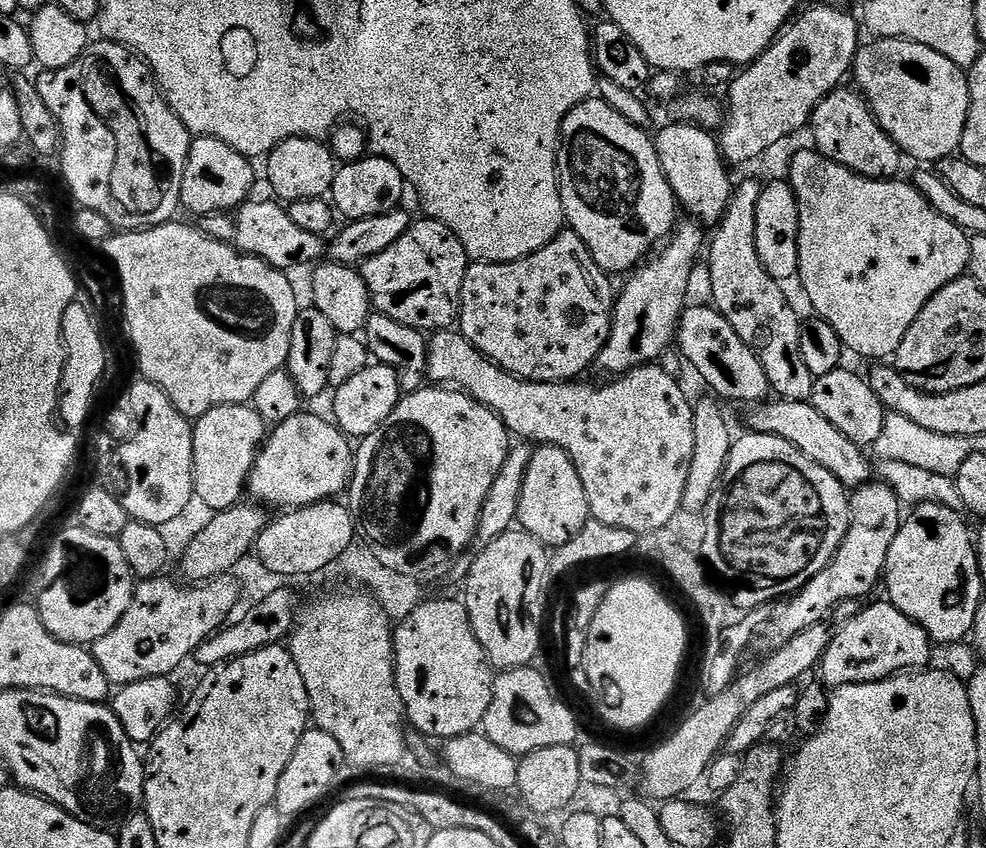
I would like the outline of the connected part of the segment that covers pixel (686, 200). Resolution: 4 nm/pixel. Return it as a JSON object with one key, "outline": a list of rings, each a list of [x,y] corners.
{"outline":[[[668,122],[660,133],[655,133],[654,143],[658,162],[674,190],[677,205],[683,211],[685,208],[692,215],[689,217],[701,225],[719,224],[732,197],[734,180],[728,177],[730,168],[717,137],[709,129],[697,128],[695,124]]]}

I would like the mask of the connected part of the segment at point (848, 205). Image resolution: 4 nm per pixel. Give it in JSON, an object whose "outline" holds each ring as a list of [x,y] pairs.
{"outline":[[[815,150],[798,153],[793,158],[792,165],[788,168],[786,179],[792,185],[794,194],[798,198],[798,214],[800,215],[800,233],[798,234],[800,271],[798,273],[798,284],[804,287],[804,292],[808,295],[813,310],[816,311],[813,313],[819,319],[830,322],[830,326],[834,326],[834,330],[844,346],[856,350],[868,362],[884,362],[887,361],[884,360],[887,356],[888,359],[895,357],[898,346],[902,346],[902,338],[906,338],[906,330],[910,330],[914,318],[918,318],[918,314],[922,314],[922,306],[926,306],[926,302],[930,302],[930,298],[934,298],[934,294],[938,294],[938,290],[942,290],[942,286],[954,282],[968,272],[968,263],[970,262],[969,233],[963,232],[961,228],[954,226],[954,222],[950,222],[942,214],[935,212],[930,206],[930,202],[926,202],[926,198],[922,198],[922,194],[916,189],[915,183],[903,184],[903,179],[900,178],[871,180],[862,174],[854,174],[854,170],[850,170],[838,162],[827,160],[825,156],[821,156]]]}

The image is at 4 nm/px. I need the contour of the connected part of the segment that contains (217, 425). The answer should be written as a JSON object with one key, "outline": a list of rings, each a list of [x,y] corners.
{"outline":[[[223,404],[210,410],[205,416],[195,421],[192,429],[192,487],[197,501],[201,500],[206,507],[212,508],[213,513],[232,508],[241,503],[248,486],[248,475],[256,461],[256,454],[260,451],[266,439],[266,425],[264,419],[256,413],[256,409],[248,404]]]}

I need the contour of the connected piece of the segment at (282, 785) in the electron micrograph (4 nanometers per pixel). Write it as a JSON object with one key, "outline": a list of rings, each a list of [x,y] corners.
{"outline":[[[315,726],[309,727],[308,731],[302,734],[302,738],[298,738],[294,755],[290,757],[286,770],[282,770],[282,778],[278,778],[274,806],[281,817],[300,816],[303,812],[310,811],[335,786],[343,768],[346,768],[346,761],[342,746],[338,746],[334,734],[326,734]]]}

